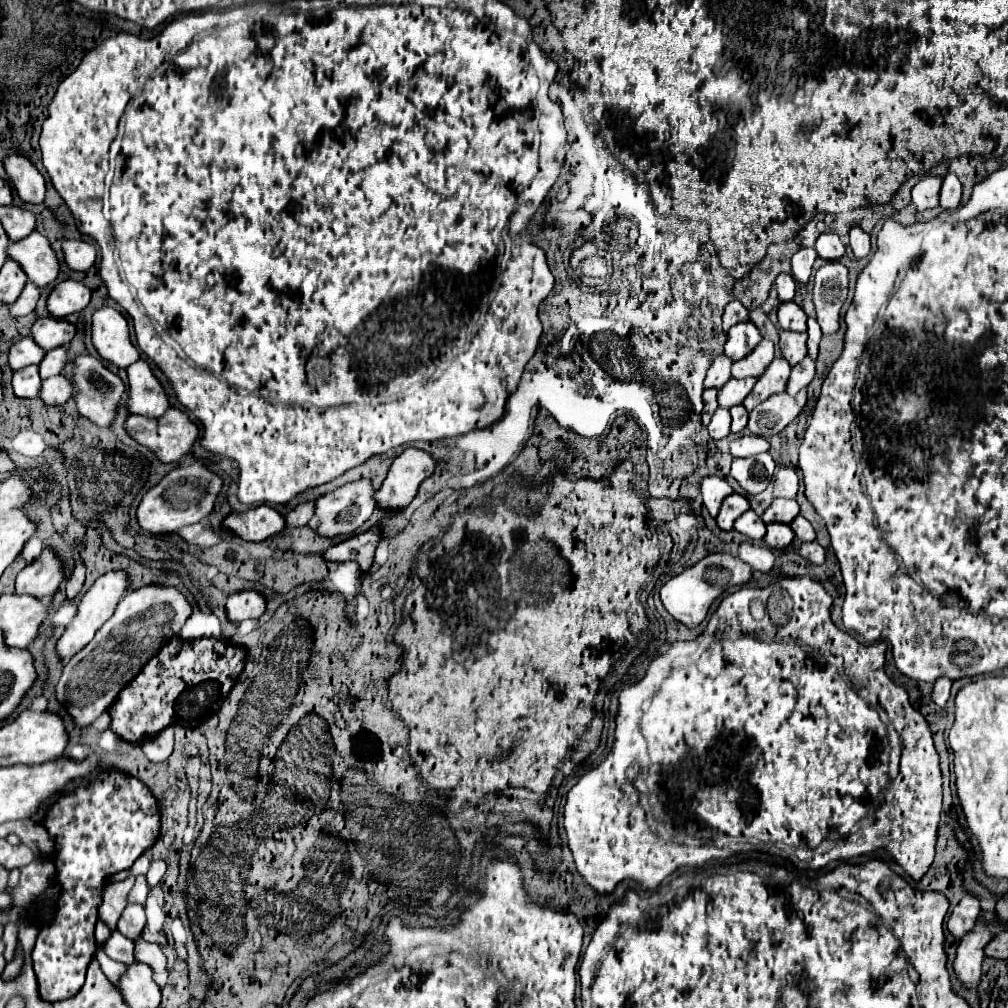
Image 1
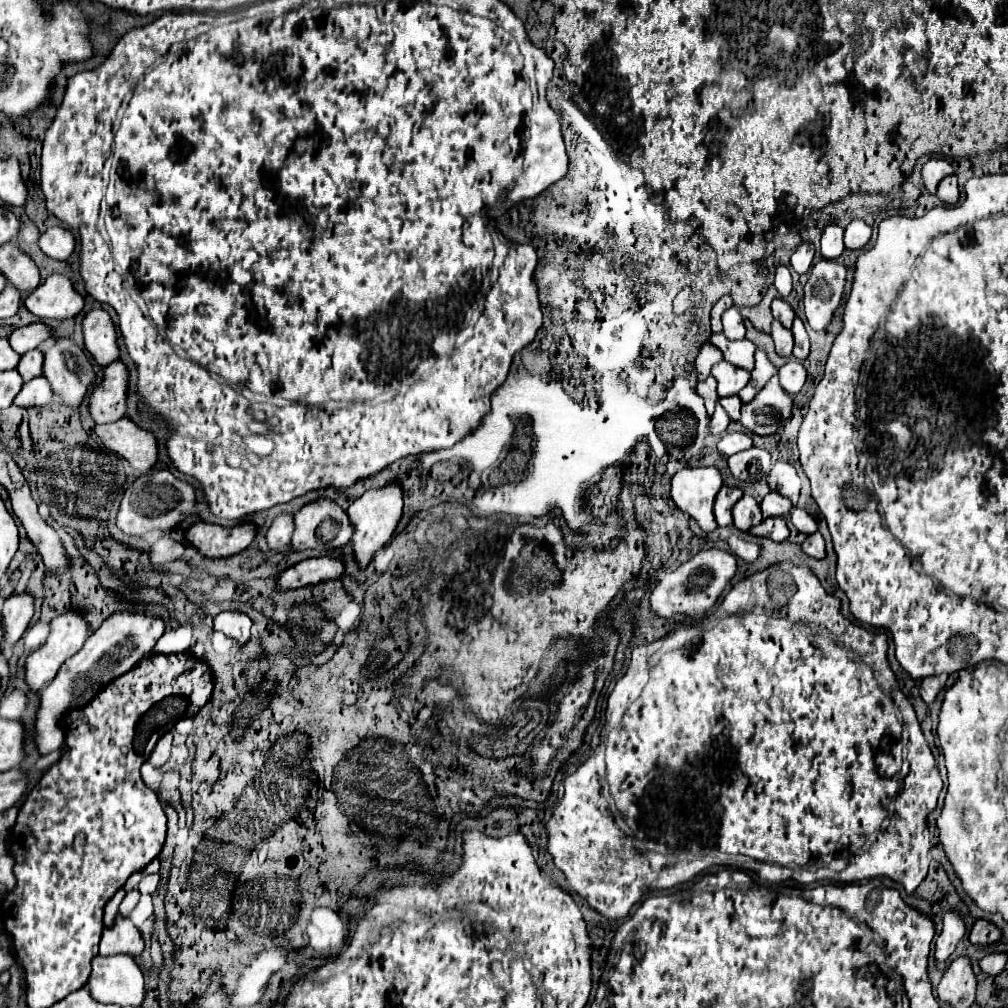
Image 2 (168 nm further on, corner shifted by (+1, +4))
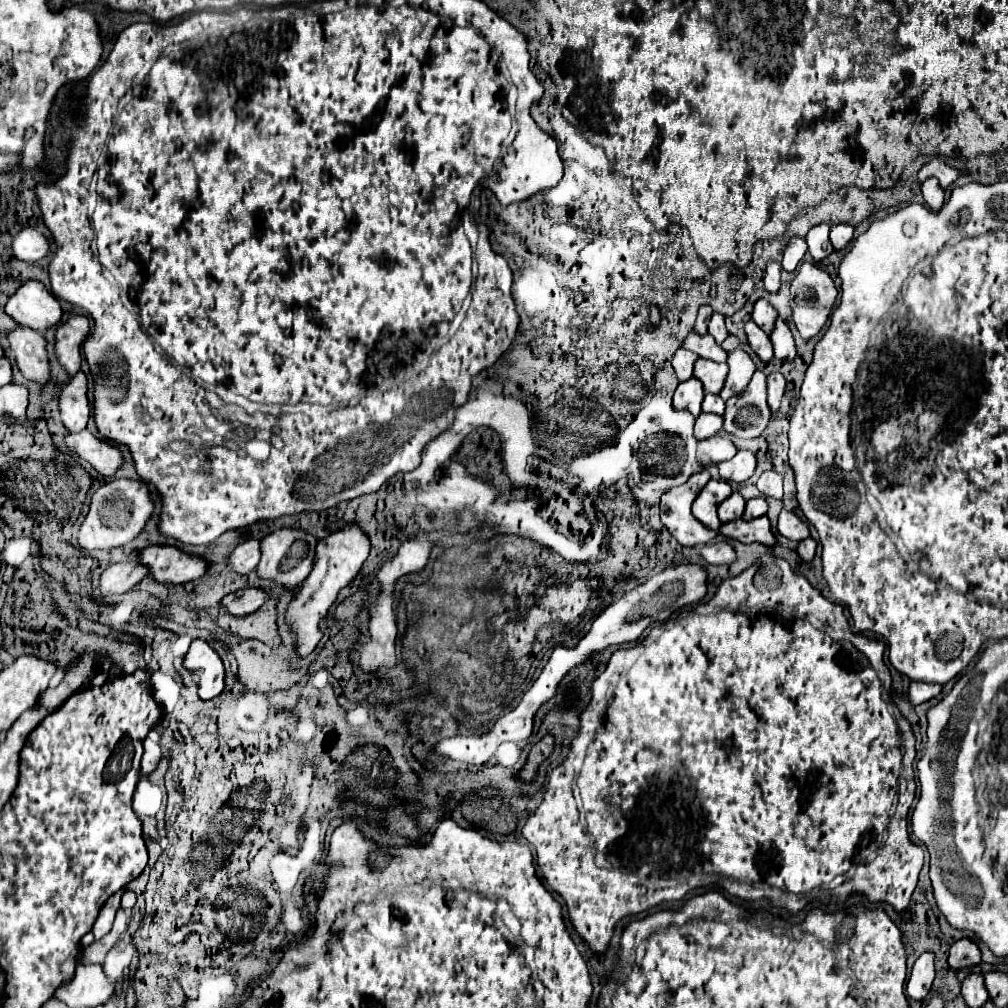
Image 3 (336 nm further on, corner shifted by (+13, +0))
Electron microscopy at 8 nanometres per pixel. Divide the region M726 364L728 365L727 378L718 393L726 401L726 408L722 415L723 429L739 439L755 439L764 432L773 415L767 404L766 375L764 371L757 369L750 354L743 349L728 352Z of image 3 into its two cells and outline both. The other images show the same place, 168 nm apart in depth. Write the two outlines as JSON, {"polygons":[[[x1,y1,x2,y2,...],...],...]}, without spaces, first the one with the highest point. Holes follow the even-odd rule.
{"polygons":[[[735,349,727,353,728,373,725,384,719,394,724,401,735,395,740,395,745,390,757,370,757,366,750,354,743,349]],[[757,369,749,386,726,402,723,429,739,439,755,439,764,432,772,415,767,404,766,375]]]}

